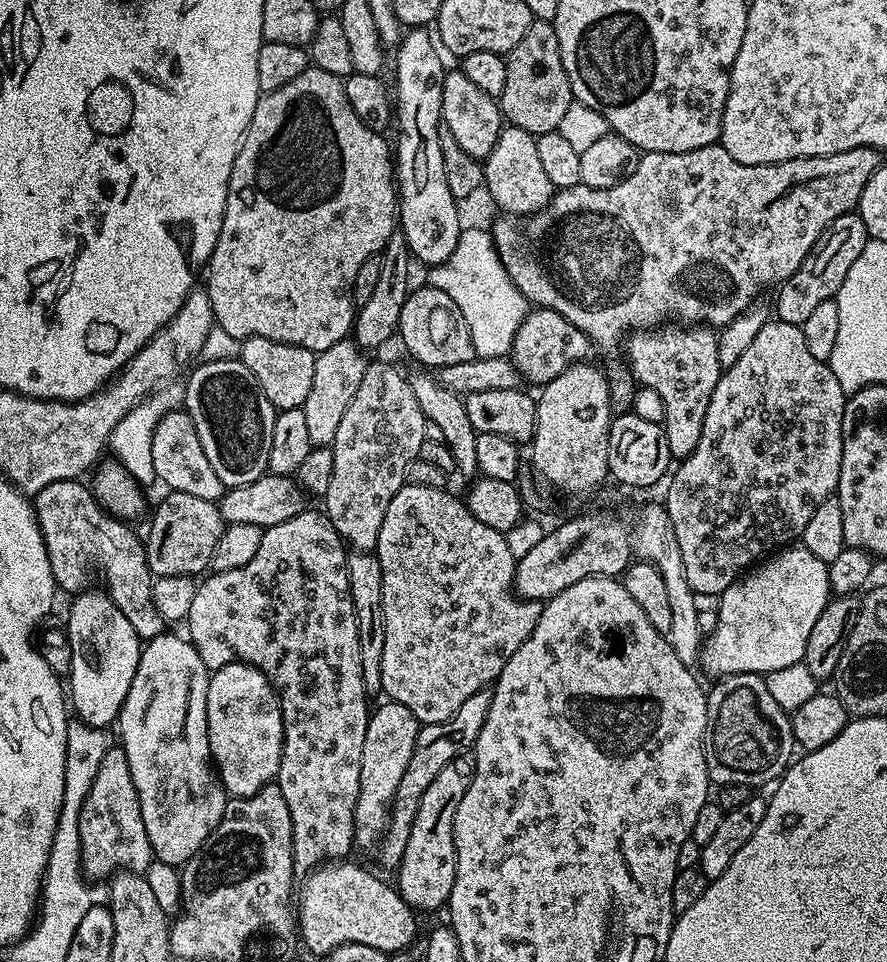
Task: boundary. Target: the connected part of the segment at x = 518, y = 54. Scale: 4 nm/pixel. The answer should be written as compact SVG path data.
M533 19L526 34L522 34L522 42L507 52L506 86L502 86L498 103L503 119L513 128L526 130L535 137L559 129L574 97L566 66L562 66L555 23Z

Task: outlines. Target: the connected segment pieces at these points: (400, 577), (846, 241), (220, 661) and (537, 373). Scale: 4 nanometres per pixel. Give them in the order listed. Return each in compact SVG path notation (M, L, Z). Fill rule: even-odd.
M407 483L402 485L398 494L394 494L394 498L390 498L390 506L386 506L386 518L382 518L382 530L378 530L378 542L374 549L374 555L382 566L382 614L384 615L384 633L386 634L386 642L382 646L380 692L383 695L388 695L385 697L392 702L411 702L414 705L417 721L421 725L448 724L455 717L462 702L466 702L466 698L480 696L484 687L487 689L499 678L510 654L514 654L514 650L518 650L518 646L522 646L522 642L526 642L526 638L530 638L534 626L538 626L541 601L522 600L512 587L517 557L512 556L511 546L504 541L507 539L501 533L491 530L485 531L483 533L484 544L492 549L489 550L488 556L484 556L480 560L480 535L482 535L482 529L478 518L474 518L474 514L470 514L467 503L461 497L459 500L458 497L451 496L444 488ZM412 692L420 692L420 696L416 696L412 700Z
M855 211L834 218L834 222L820 235L818 242L814 242L814 246L810 250L810 254L806 254L802 266L798 266L798 270L794 270L794 274L790 274L790 278L779 285L777 292L780 293L776 296L776 312L774 308L775 319L804 325L806 318L810 318L810 313L821 302L835 297L850 266L854 266L858 254L862 254L869 238L862 218Z
M305 510L296 517L292 517L264 529L262 546L258 546L258 554L246 566L238 570L226 570L225 572L212 572L209 580L201 579L196 586L194 602L190 605L190 614L186 621L187 639L192 641L198 650L198 658L210 670L215 670L235 664L237 661L254 665L268 681L280 698L280 709L284 715L284 753L280 759L280 775L278 783L282 790L282 798L286 798L286 806L290 810L290 822L292 823L292 862L301 873L307 874L317 866L328 862L340 862L345 859L348 851L353 851L356 835L354 834L354 814L358 802L358 790L360 789L360 759L362 758L362 738L366 738L366 726L370 715L369 697L364 691L364 679L362 678L362 662L360 661L360 647L358 646L358 626L356 625L356 611L350 594L350 582L348 581L348 556L345 552L346 545L334 530L334 526L328 520L323 511L311 512Z
M533 307L514 334L510 359L527 383L529 380L535 386L543 386L558 378L558 374L562 374L562 370L571 364L587 361L588 348L590 349L588 335L562 318L562 314L549 308Z

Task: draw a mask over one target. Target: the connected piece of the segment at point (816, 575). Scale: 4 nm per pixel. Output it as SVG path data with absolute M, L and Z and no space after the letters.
M802 546L781 547L775 554L761 559L747 575L736 579L718 597L718 624L714 632L708 634L703 641L699 667L704 667L712 678L723 678L743 672L767 674L782 670L782 666L801 663L806 642L810 638L810 630L814 630L814 622L818 622L818 614L822 614L829 599L828 565L814 558L814 554L810 554L810 550Z

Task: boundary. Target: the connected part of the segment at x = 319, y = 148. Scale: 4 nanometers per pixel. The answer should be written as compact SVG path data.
M315 66L308 67L294 82L286 82L273 92L265 92L256 104L254 118L250 118L250 126L244 131L240 141L240 149L234 158L234 166L228 183L226 194L226 210L222 218L222 230L218 234L218 242L212 251L212 257L206 265L206 291L212 307L212 318L215 327L226 330L235 340L245 341L250 336L270 338L274 342L302 346L314 353L330 350L338 342L349 339L354 328L354 301L352 287L354 278L362 262L371 256L383 253L392 233L398 228L398 185L394 175L394 156L390 144L379 132L370 130L354 114L350 102L346 98L346 90L341 77L326 74L326 70Z

